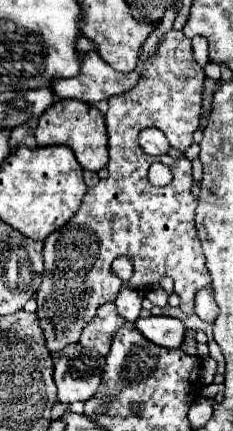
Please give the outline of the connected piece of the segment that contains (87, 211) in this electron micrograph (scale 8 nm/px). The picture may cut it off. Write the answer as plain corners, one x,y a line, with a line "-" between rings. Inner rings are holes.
169,29
159,43
159,49
151,55
151,61
143,63
141,79
135,89
129,93
121,93
115,97
109,97
109,109
105,113
107,119
107,133
109,133
109,177
105,181
99,181
89,193
85,193
83,203
75,217
63,225
63,229
57,229
45,239
43,259
45,259
45,273
43,283
37,291
37,315
41,315
39,323
45,331
47,349
51,353
59,353
65,345
77,343
81,329
95,317
97,309
103,303
115,301
117,293
123,285
119,277
115,277
111,263
117,257
129,257
133,263
133,275
129,279
129,287
133,289
145,289
153,283
159,283
161,277
171,277
175,281
175,293
181,297
181,311
191,315
193,313
193,299
195,293
211,283
209,271
205,267
205,255
201,249
201,241
197,237
195,229
195,207
197,199
191,193
193,177
191,177
191,161
189,159
173,159
173,157
151,157
139,147
139,133
147,127
157,127
165,133
171,147
187,149
193,143
193,133
199,129
201,123
201,95
203,95
203,81
205,73
195,63
193,51
191,51
191,39
183,35
183,31
-
151,163
165,163
173,171
173,181
165,187
153,187
147,179
147,169
-
45,313
51,313
53,319
43,319

